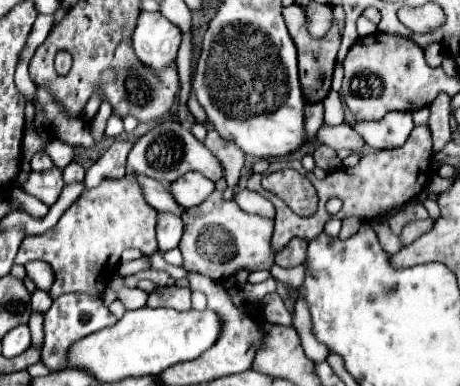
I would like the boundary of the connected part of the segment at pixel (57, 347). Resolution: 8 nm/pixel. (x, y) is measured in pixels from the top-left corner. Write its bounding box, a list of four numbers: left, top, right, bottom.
[43,294,117,370]

